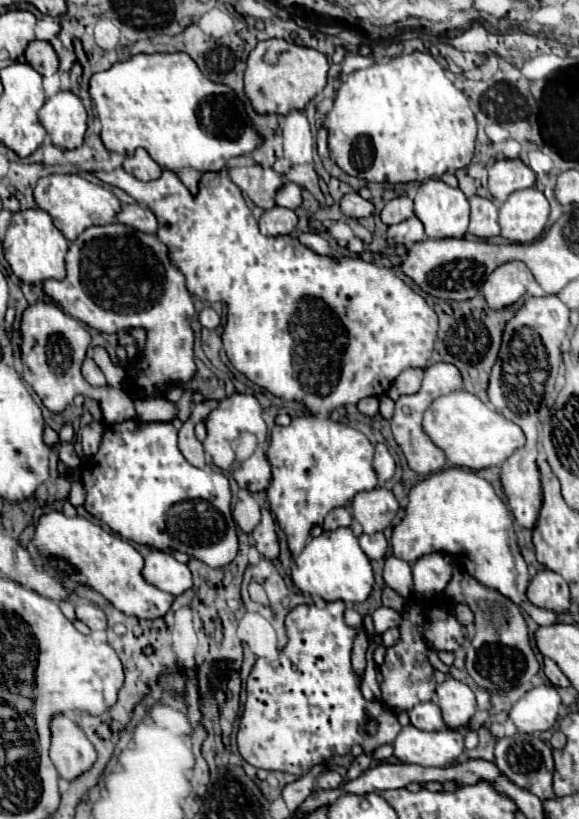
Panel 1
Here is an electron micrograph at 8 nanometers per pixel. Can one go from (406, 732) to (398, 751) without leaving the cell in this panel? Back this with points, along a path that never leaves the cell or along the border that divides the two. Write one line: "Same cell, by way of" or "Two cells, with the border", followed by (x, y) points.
Same cell, by way of (404, 742)

